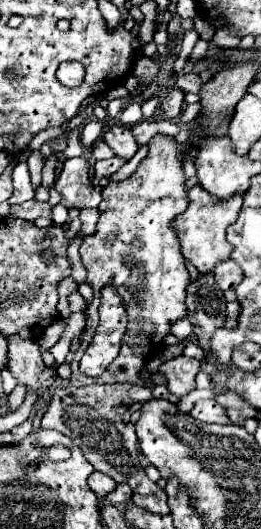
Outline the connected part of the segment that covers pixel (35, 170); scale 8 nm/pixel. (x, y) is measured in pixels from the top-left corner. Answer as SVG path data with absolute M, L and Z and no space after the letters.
M35 149L31 151L29 159L27 159L27 165L29 165L29 173L31 173L31 183L33 187L41 185L41 169L43 169L43 157L41 157L41 151Z

